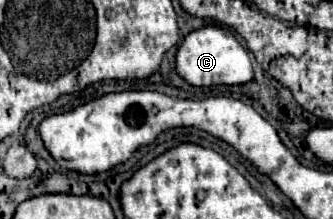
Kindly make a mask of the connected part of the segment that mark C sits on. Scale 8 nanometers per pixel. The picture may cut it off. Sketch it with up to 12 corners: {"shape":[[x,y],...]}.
{"shape":[[203,26],[177,50],[191,86],[247,84],[247,50],[231,30]]}

